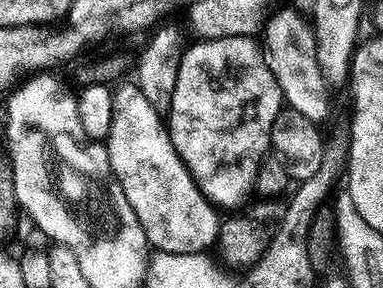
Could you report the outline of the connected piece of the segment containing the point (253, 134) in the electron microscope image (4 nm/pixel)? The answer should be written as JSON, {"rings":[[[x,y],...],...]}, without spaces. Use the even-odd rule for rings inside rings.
{"rings":[[[254,37],[246,38],[208,38],[206,40],[195,40],[195,43],[188,45],[183,53],[183,60],[179,65],[177,72],[177,88],[173,88],[173,100],[169,117],[166,119],[167,129],[171,132],[173,148],[177,148],[177,156],[185,164],[185,168],[193,176],[197,188],[203,195],[212,202],[216,207],[239,206],[247,197],[252,197],[255,188],[255,177],[257,168],[262,164],[264,158],[268,157],[271,150],[271,129],[273,120],[277,120],[280,110],[284,109],[285,103],[281,88],[278,87],[272,72],[266,66],[263,59],[263,51],[260,43]]]}

